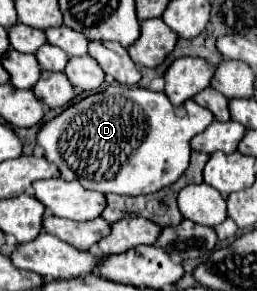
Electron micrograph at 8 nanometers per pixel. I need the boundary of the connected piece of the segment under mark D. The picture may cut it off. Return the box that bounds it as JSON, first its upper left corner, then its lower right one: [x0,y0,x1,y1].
[36,84,212,196]

